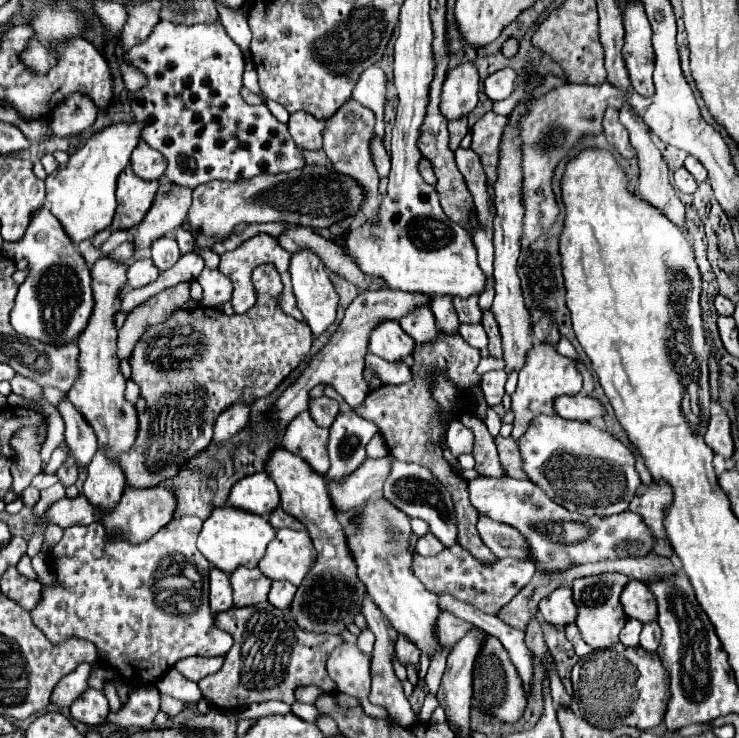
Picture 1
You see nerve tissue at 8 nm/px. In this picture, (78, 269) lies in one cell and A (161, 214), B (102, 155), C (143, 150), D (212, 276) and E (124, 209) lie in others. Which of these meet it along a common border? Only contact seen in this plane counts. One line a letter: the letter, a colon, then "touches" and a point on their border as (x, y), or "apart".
A: apart
B: touches (61, 225)
C: apart
D: apart
E: apart

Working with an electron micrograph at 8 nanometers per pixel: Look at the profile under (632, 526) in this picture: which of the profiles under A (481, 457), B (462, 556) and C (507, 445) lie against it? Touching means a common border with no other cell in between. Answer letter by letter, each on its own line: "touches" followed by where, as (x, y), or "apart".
A: touches (492, 476)
B: touches (536, 563)
C: touches (516, 477)

